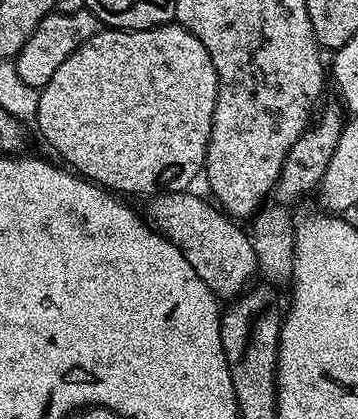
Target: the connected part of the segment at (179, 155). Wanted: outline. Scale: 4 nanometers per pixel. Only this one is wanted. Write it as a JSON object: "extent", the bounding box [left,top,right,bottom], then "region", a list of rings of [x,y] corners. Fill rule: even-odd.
{"extent":[34,22,218,194],"region":[[[175,22],[163,24],[141,32],[101,30],[98,34],[94,34],[94,38],[90,38],[90,42],[79,44],[74,54],[70,54],[70,58],[66,58],[66,62],[62,62],[62,66],[54,70],[54,78],[50,78],[50,82],[46,82],[46,86],[40,89],[34,124],[35,127],[40,127],[45,142],[61,156],[59,159],[71,171],[83,176],[85,180],[91,180],[92,183],[117,194],[148,191],[151,193],[153,191],[151,188],[163,178],[164,172],[170,171],[171,168],[185,168],[188,172],[197,173],[203,169],[217,98],[218,74],[214,70],[214,62],[210,62],[210,54],[206,54],[206,46],[202,46],[202,42],[198,42],[198,38],[194,38],[194,34],[190,34],[190,30],[186,30],[180,24]]]}

